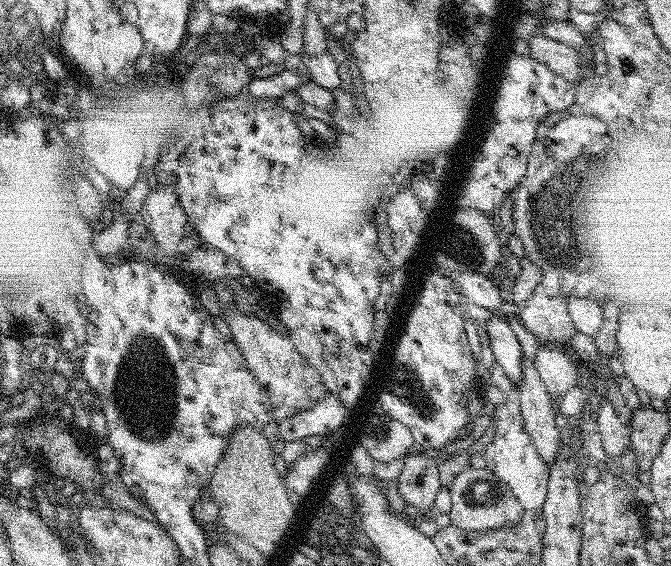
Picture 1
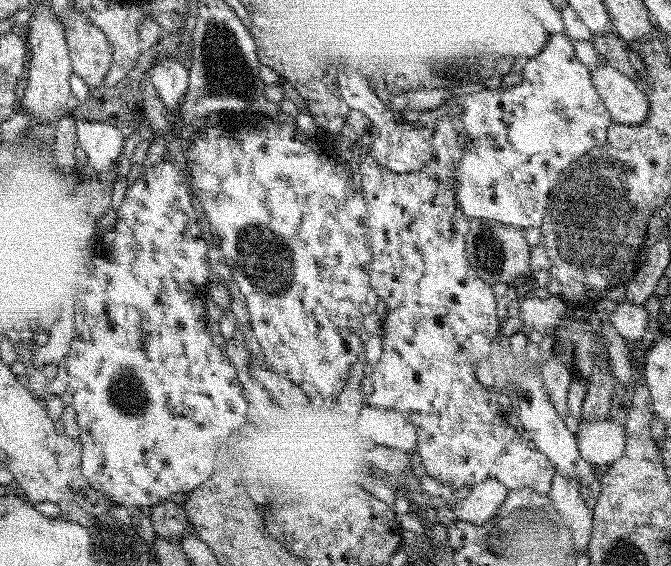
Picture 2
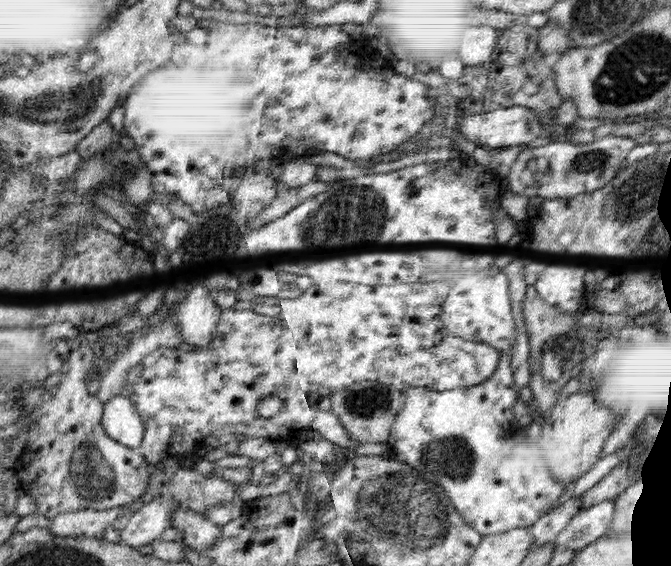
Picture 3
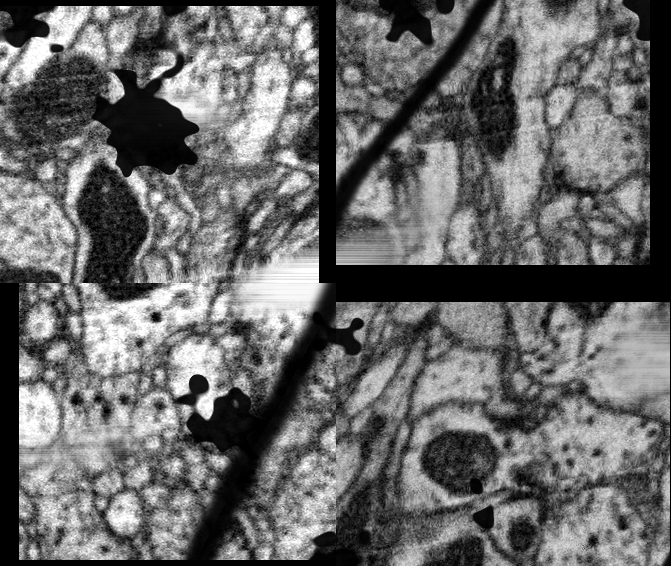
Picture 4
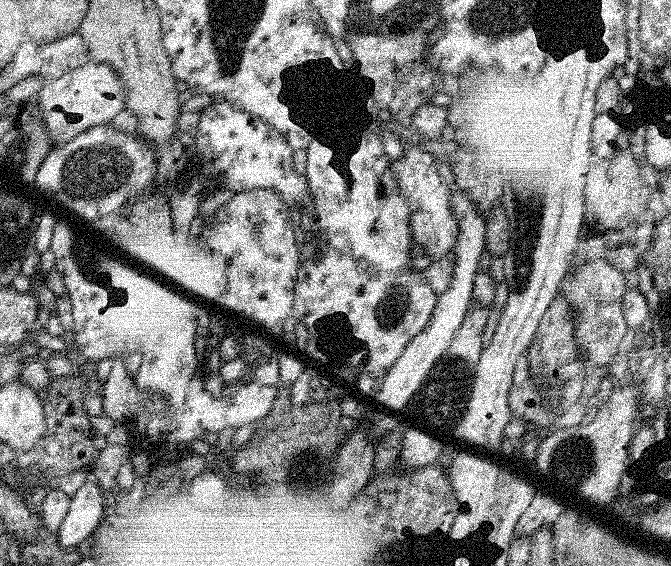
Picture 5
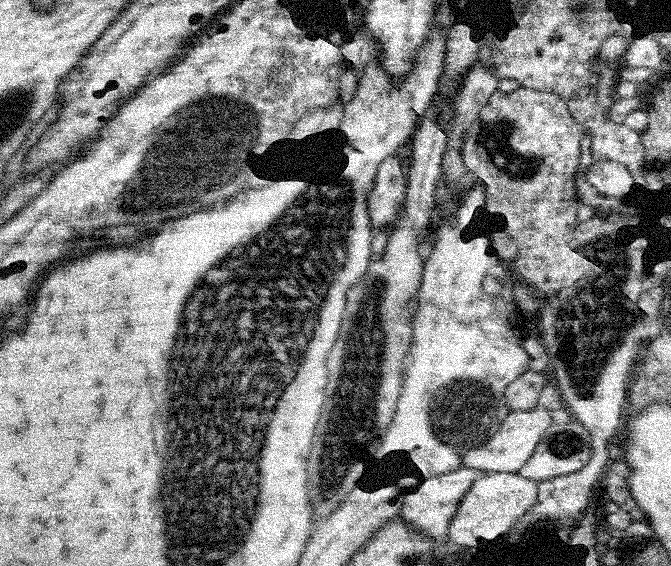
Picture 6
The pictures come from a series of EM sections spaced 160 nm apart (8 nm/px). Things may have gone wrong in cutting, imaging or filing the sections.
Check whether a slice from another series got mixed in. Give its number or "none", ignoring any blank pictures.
6

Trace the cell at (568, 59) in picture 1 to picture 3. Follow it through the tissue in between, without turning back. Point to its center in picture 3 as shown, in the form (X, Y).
(496, 560)

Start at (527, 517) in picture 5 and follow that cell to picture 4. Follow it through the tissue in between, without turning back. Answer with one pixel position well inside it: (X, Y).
(175, 218)

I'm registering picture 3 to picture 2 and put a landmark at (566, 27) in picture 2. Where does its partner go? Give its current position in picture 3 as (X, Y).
(585, 490)

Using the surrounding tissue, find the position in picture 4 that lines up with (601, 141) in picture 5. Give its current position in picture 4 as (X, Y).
(565, 108)

